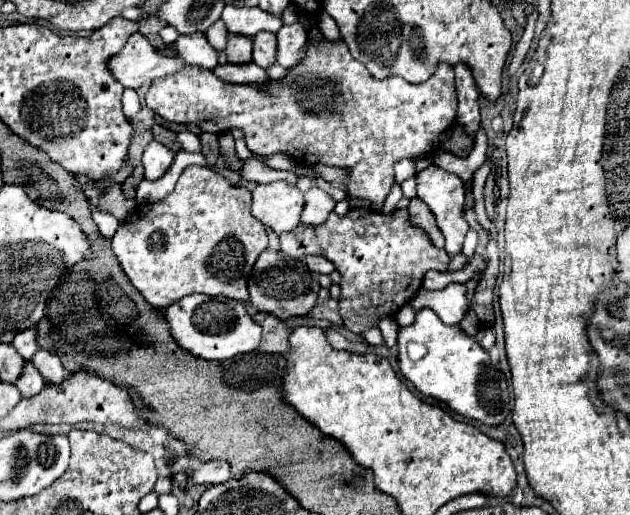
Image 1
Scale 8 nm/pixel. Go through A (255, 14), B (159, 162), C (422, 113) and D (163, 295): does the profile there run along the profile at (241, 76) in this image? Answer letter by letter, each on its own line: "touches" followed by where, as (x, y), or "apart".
A: apart
B: apart
C: touches (236, 83)
D: apart

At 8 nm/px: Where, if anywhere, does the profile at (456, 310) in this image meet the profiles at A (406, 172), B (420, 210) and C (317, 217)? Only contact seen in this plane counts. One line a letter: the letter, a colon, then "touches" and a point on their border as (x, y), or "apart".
A: apart
B: apart
C: apart

